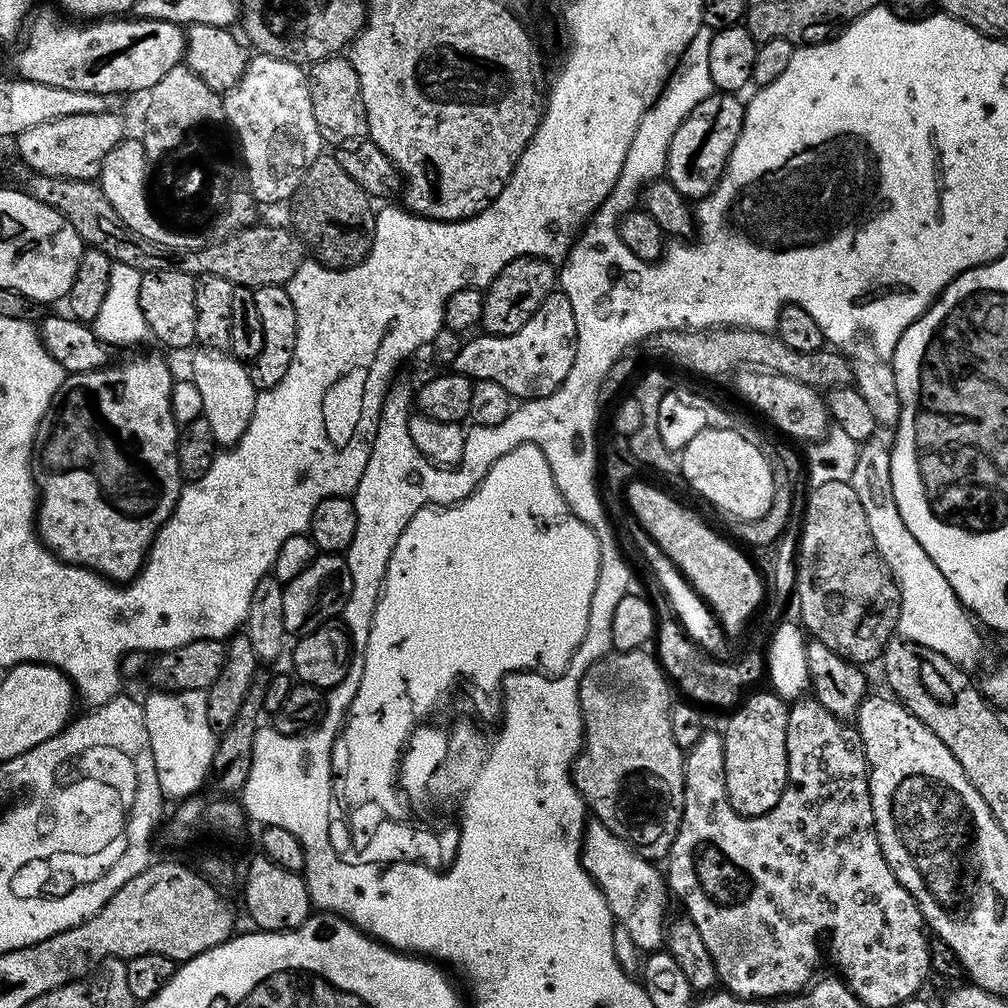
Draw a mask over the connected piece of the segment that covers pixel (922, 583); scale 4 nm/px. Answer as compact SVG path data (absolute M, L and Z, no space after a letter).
M877 434L863 441L859 445L857 466L850 483L854 494L858 494L858 502L862 502L862 510L866 510L866 522L870 522L870 534L876 549L900 586L900 617L896 623L899 635L911 644L938 650L938 654L950 658L950 662L972 670L984 652L984 644L980 641L981 629L954 594L950 582L946 582L942 570L938 570L930 554L922 550L918 538L906 530L906 522L902 522L902 514L898 514L898 506L894 502L890 482L891 457L892 440L889 437Z

